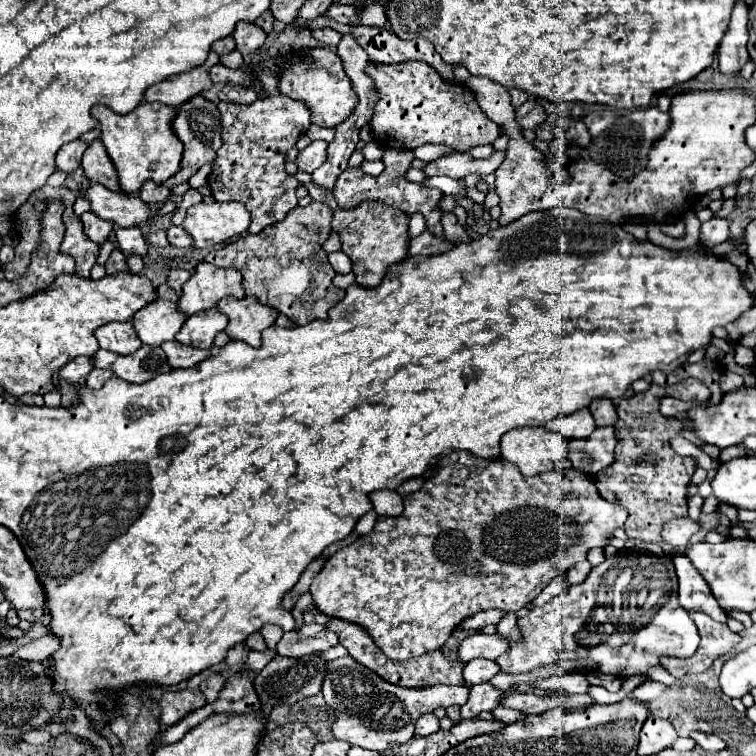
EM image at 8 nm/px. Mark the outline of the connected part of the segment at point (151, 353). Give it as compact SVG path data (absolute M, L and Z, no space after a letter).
M145 344L137 352L127 356L101 348L95 354L95 364L95 368L109 369L127 382L147 382L147 370L153 370L155 374L171 370L169 362L165 360L165 352L161 348L149 348Z

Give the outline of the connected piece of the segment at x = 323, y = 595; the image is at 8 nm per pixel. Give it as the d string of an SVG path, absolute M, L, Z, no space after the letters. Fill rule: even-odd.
M451 452L449 456L445 456L445 458L441 458L439 462L437 462L437 472L435 472L435 476L431 476L429 480L425 480L425 484L423 484L423 488L419 490L419 492L415 492L415 494L409 494L407 498L405 498L405 510L403 510L403 514L401 516L397 516L397 518L385 518L385 516L379 516L379 520L377 520L377 524L375 524L375 528L373 528L373 532L371 534L367 534L367 536L359 536L351 546L347 546L347 548L343 548L343 550L339 550L339 552L335 552L327 562L325 562L325 566L321 568L321 572L313 578L313 584L311 584L311 596L313 596L313 602L315 602L315 606L317 606L317 610L319 612L323 612L323 614L327 614L329 618L341 618L341 620L347 620L347 622L353 622L353 624L359 624L359 626L363 626L367 632L369 632L369 636L373 638L373 642L377 644L377 648L387 656L387 658L391 658L391 660L409 660L409 658L417 658L417 656L421 656L421 654L427 654L427 652L431 652L431 650L437 650L437 648L441 648L445 642L447 642L447 638L451 636L451 632L465 620L465 618L469 618L469 616L473 616L473 614L477 614L477 612L481 612L481 610L487 610L487 608L499 608L499 610L503 610L503 612L517 612L517 610L521 610L521 608L525 608L553 578L557 578L557 576L561 576L563 572L567 572L567 566L569 566L569 562L577 562L577 560L583 560L583 558L587 558L587 552L591 550L591 548L595 548L595 546L603 546L603 540L605 538L611 538L611 534L613 534L613 530L615 528L619 528L619 526L623 526L625 524L625 520L627 520L627 512L625 512L625 508L623 506L619 506L619 504L611 504L611 502L607 502L607 500L603 500L601 496L599 496L599 492L597 492L597 486L595 486L595 480L591 478L591 476L587 476L587 474L581 474L581 472L577 472L577 470L569 470L569 472L545 472L545 474L541 474L541 476L521 476L521 472L517 472L517 466L515 464L509 464L507 460L503 460L503 458L497 458L497 460L481 460L481 458L475 458L473 454L469 454L469 452ZM563 544L571 544L573 546L573 554L571 554L571 558L569 558L569 562L567 562L567 552L565 552L565 546Z

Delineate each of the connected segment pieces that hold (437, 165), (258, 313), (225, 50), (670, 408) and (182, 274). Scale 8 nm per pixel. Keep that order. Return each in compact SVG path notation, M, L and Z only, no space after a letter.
M453 152L451 156L443 156L439 160L433 160L425 166L427 176L451 176L451 178L465 178L467 174L479 174L487 176L499 168L499 164L505 160L505 152L495 152L489 158L477 160L469 156L467 152Z
M233 296L221 298L221 304L217 304L217 308L229 318L229 326L225 332L233 340L243 340L253 346L261 344L261 332L273 326L279 316L275 308L261 304L253 296L243 296L239 300Z
M233 36L217 40L217 42L213 44L213 48L211 48L211 50L213 50L213 52L217 52L219 56L223 56L223 54L229 54L229 52L233 52L233 50L235 50L235 40L233 40Z
M667 396L661 400L659 410L661 410L661 414L665 414L665 416L679 416L679 414L683 414L683 408L677 408L677 400L667 398Z
M173 268L173 272L169 272L169 278L167 278L167 284L169 288L173 288L177 292L177 296L181 294L181 288L183 284L189 280L191 272L189 270L181 270L181 268Z

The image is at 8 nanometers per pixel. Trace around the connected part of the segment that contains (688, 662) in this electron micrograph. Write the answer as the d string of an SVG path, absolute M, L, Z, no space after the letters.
M695 612L695 624L701 634L701 644L693 656L679 658L679 670L675 670L673 664L672 675L676 678L704 672L710 668L713 660L729 654L741 640L741 636L731 632L727 624L715 622L703 612Z

